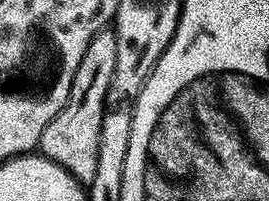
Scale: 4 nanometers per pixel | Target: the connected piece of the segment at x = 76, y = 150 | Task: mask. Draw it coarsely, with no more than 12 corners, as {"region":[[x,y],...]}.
{"region":[[116,35],[90,40],[39,153],[81,184],[98,164]]}

